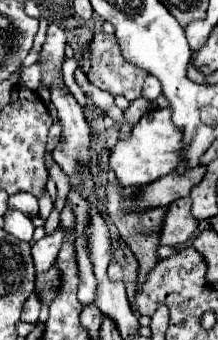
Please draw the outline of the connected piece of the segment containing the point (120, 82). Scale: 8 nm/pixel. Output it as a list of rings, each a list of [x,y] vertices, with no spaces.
[[[94,34],[90,42],[90,70],[88,78],[94,86],[110,92],[112,96],[122,94],[130,102],[142,92],[146,70],[128,64],[118,48],[114,34]]]

